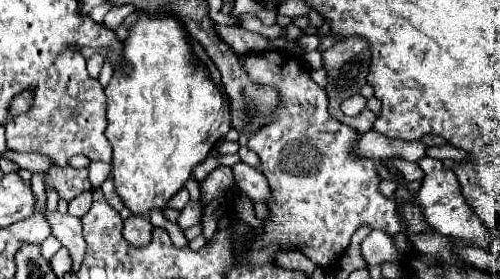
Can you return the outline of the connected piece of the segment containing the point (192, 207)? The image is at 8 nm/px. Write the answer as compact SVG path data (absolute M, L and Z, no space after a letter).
M189 201L187 205L185 205L185 209L181 211L181 215L179 215L179 219L177 219L177 225L181 227L181 229L189 229L189 227L193 227L195 223L199 223L201 221L201 207L199 207L199 201Z

